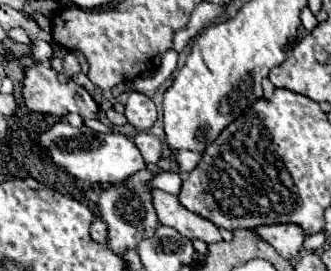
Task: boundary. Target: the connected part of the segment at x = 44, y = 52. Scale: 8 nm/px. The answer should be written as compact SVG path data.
M35 39L35 41L31 43L31 47L33 47L33 51L31 51L31 53L33 53L33 57L35 57L37 61L45 63L45 61L49 61L49 59L51 59L51 45L49 45L49 43Z

